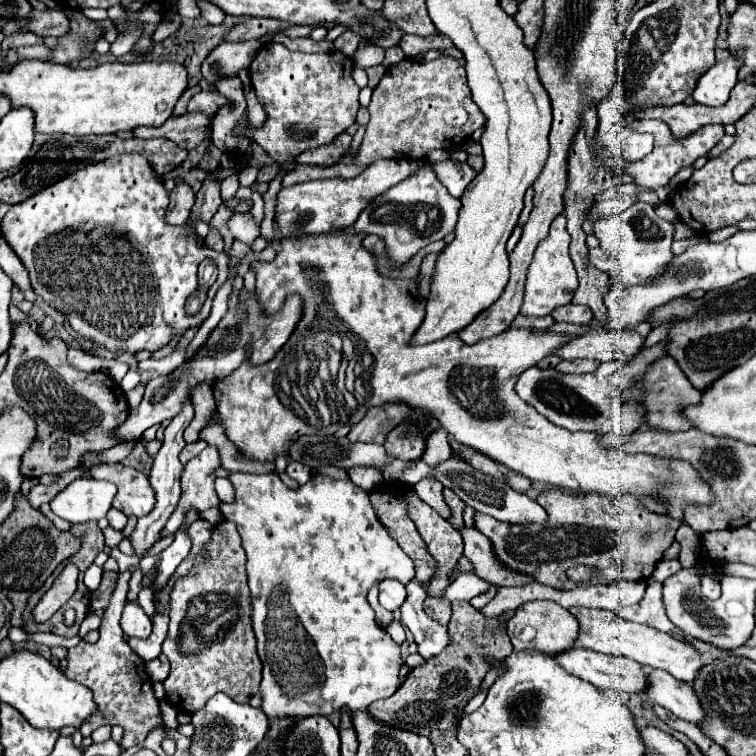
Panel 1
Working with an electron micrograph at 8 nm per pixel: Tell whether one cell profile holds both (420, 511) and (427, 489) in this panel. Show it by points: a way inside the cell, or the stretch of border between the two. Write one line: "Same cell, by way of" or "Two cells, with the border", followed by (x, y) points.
Two cells, with the border (413, 489), (426, 504), (429, 504), (444, 520), (449, 521)

